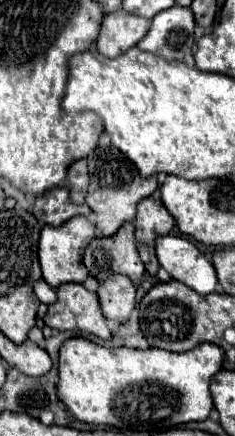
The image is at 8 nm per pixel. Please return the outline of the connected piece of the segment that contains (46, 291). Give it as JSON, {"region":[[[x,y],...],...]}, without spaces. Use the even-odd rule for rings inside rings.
{"region":[[[40,279],[40,281],[34,283],[34,293],[36,293],[38,299],[40,299],[42,303],[46,303],[46,305],[50,305],[50,303],[56,301],[56,291],[54,291],[50,285],[46,285],[44,279]]]}

